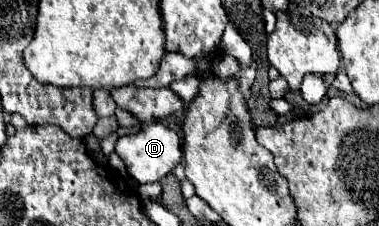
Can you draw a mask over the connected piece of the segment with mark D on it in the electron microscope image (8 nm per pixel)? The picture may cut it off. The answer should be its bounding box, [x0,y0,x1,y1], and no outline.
[115,123,183,185]

